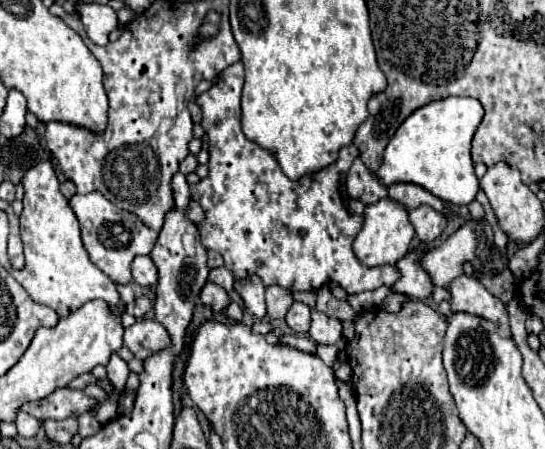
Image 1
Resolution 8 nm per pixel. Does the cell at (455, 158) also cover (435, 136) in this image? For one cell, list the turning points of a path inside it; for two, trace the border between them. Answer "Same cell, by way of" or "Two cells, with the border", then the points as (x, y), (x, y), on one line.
Same cell, by way of (450, 151)

